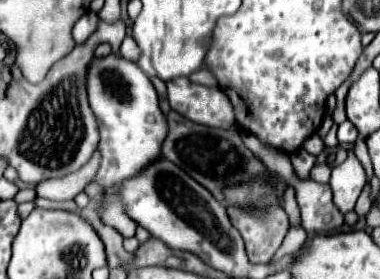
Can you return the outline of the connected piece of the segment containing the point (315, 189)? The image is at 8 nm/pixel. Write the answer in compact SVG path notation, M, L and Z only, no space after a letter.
M289 175L289 183L297 191L297 203L301 209L301 221L309 235L333 233L343 225L343 215L333 203L333 193L329 185L315 183L313 179L301 181Z

